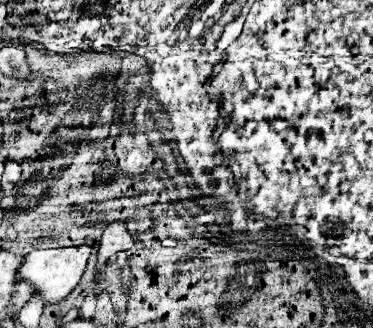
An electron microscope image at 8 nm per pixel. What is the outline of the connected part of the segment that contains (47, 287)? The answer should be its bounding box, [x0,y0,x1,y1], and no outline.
[17,244,91,304]

